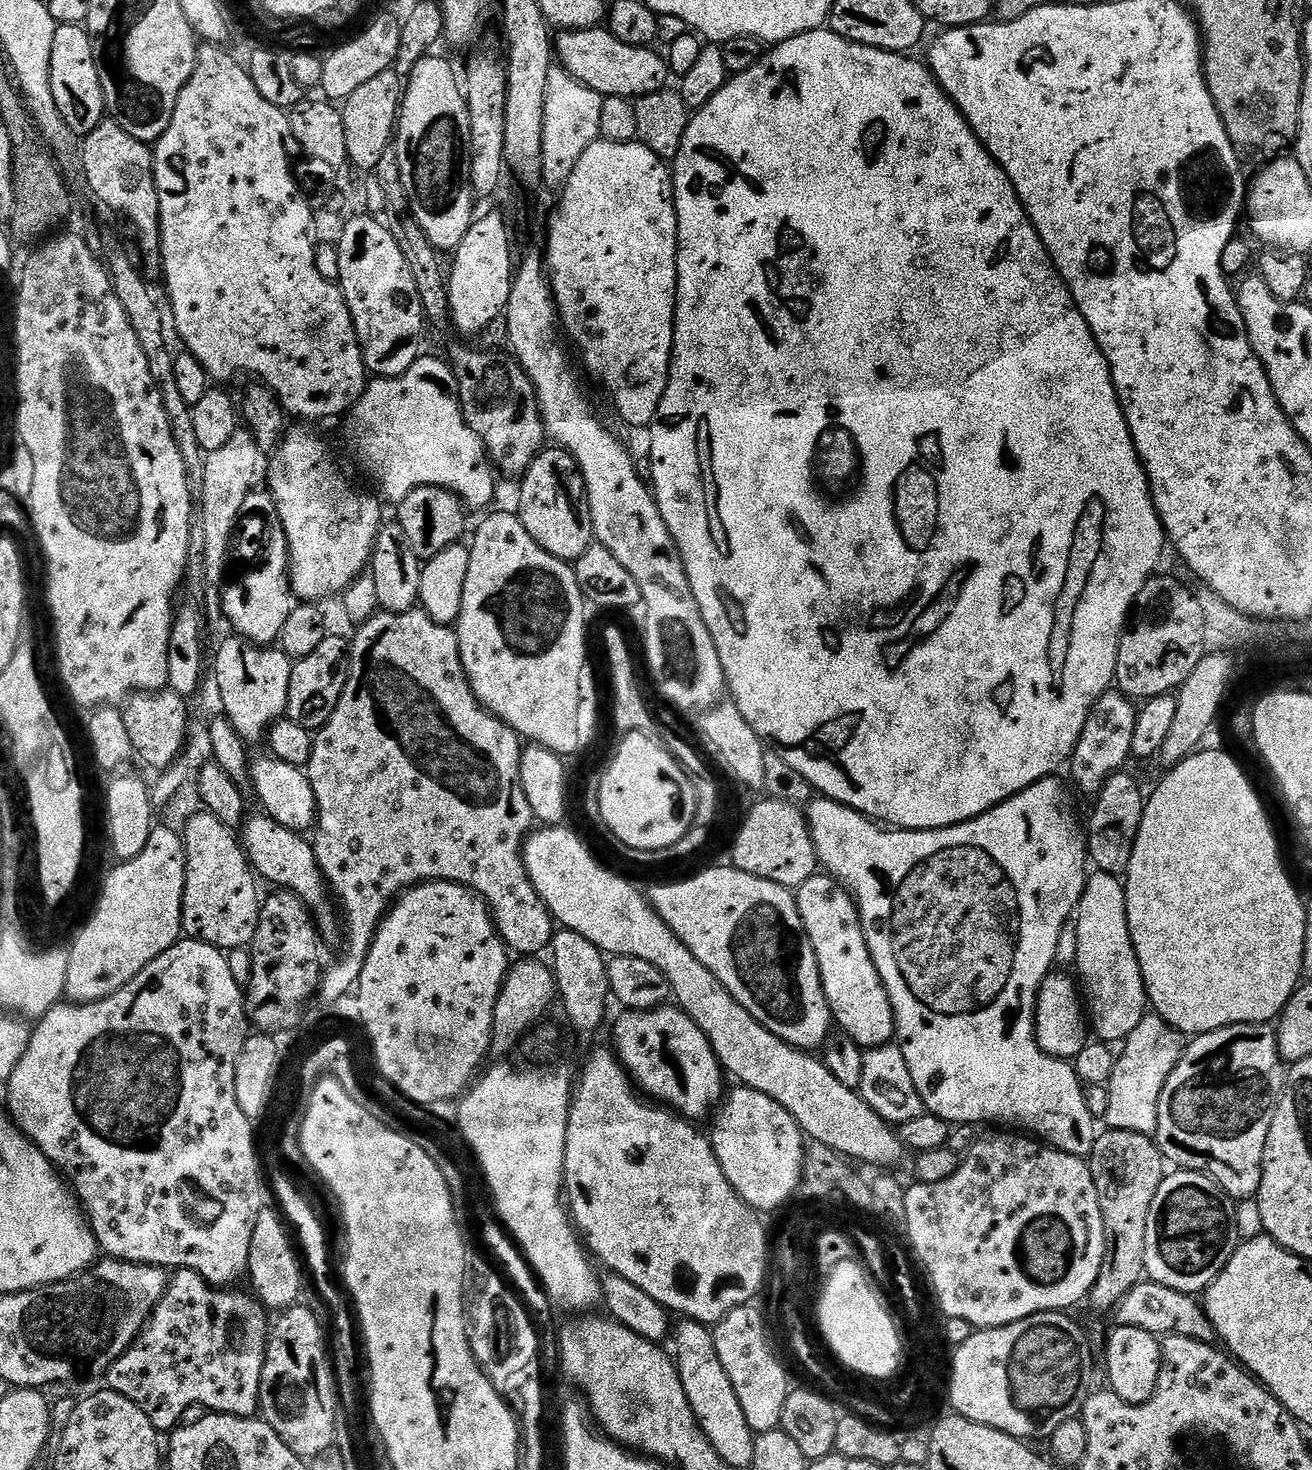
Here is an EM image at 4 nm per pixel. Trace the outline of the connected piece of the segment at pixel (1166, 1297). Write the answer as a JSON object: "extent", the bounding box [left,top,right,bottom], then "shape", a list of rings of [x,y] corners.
{"extent":[1115,1282,1217,1344],"shape":[[[1141,1282],[1136,1284],[1116,1304],[1115,1323],[1119,1326],[1134,1326],[1146,1330],[1151,1336],[1185,1336],[1191,1340],[1200,1340],[1203,1344],[1212,1344],[1217,1339],[1216,1331],[1204,1313],[1201,1301],[1195,1295],[1170,1290],[1170,1286]]]}

